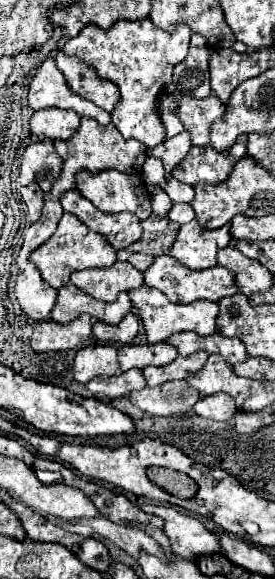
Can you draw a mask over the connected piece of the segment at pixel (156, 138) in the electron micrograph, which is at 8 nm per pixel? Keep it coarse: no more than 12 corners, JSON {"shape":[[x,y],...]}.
{"shape":[[151,19],[85,25],[63,53],[121,91],[113,125],[163,143],[155,111],[191,29]]}

